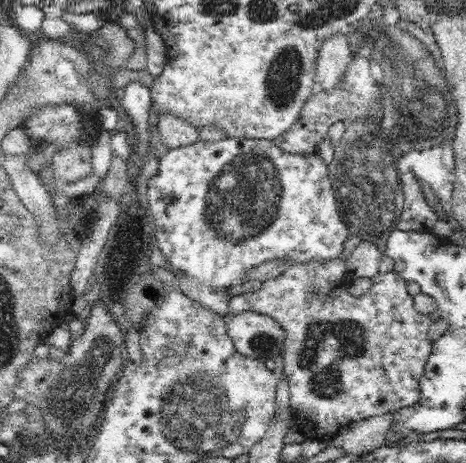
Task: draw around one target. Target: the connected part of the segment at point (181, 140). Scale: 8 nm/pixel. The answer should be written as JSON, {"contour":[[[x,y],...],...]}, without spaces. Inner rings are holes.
{"contour":[[[173,112],[159,114],[158,134],[162,144],[169,149],[186,146],[198,141],[198,131],[187,120],[178,118]]]}

